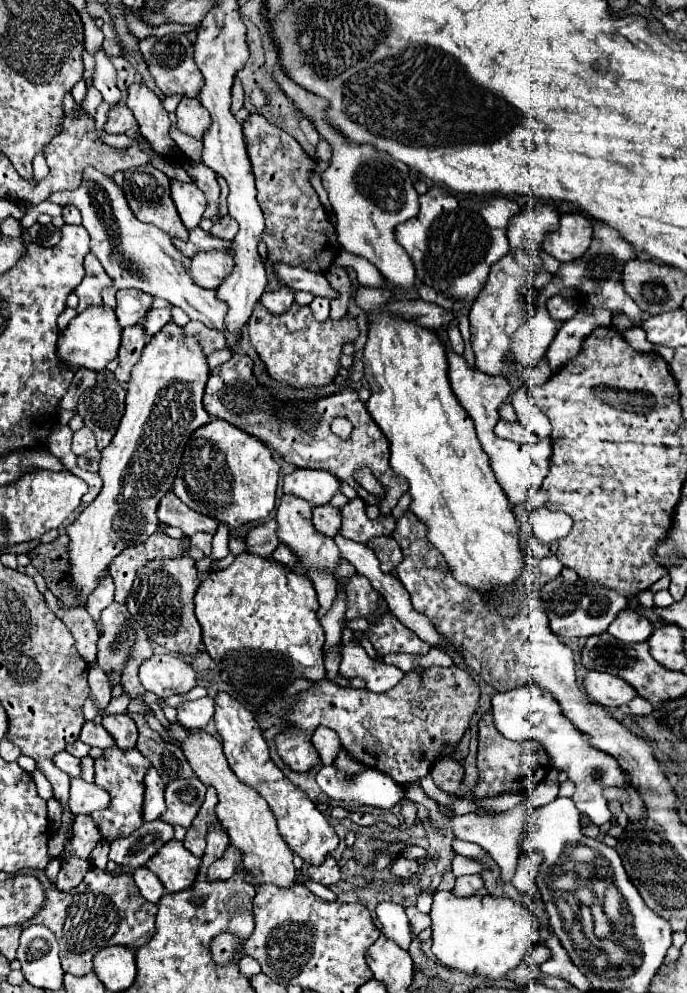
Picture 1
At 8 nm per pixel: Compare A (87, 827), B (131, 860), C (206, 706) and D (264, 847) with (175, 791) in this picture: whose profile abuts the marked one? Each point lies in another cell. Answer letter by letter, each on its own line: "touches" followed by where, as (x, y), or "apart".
A: apart
B: touches (167, 822)
C: apart
D: touches (200, 780)

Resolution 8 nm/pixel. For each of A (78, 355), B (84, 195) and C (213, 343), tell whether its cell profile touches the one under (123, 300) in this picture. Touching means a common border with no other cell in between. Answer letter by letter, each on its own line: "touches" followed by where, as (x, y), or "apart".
A: touches (117, 319)
B: touches (118, 290)
C: apart

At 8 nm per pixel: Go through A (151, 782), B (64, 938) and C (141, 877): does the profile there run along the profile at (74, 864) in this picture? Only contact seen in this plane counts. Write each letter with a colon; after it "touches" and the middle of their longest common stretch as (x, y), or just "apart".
A: apart
B: touches (75, 885)
C: apart

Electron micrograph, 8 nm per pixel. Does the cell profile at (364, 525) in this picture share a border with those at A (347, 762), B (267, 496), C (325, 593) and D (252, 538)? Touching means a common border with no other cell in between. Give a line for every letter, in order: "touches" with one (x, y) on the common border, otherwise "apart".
A: apart
B: apart
C: apart
D: apart

